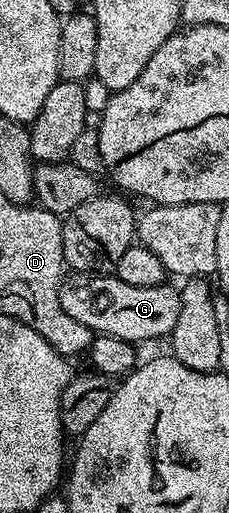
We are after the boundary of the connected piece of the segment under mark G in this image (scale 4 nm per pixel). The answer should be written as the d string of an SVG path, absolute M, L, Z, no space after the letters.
M74 272L67 275L61 286L58 287L60 306L64 306L64 314L68 318L76 318L84 326L90 328L91 333L105 334L124 338L131 342L138 340L158 340L169 337L171 330L176 326L179 317L182 298L177 287L169 288L169 283L163 282L156 286L128 286L128 282L118 279L114 274L90 274Z

